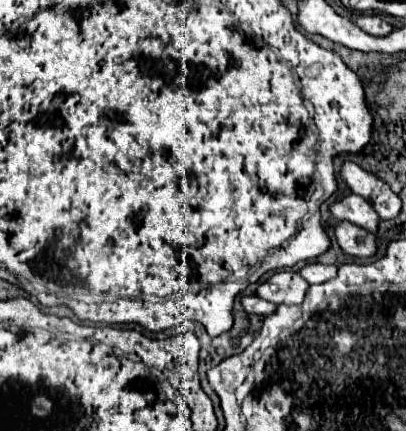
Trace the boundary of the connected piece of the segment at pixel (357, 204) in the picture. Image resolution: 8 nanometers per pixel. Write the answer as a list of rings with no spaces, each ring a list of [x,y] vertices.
[[[349,194],[349,196],[333,202],[329,206],[329,214],[335,220],[347,220],[347,222],[353,222],[371,232],[375,232],[377,224],[379,224],[377,212],[369,206],[369,202],[365,202],[361,196],[355,196],[355,194]]]

